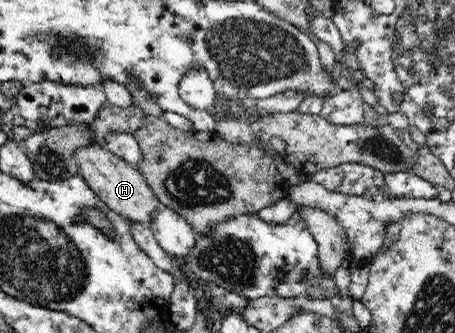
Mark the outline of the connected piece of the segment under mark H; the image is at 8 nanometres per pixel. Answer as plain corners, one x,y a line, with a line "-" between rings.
94,143
87,147
80,147
76,151
75,157
82,170
81,177
98,198
108,204
110,209
117,211
122,217
132,222
152,221
154,213
158,211
158,207
161,207
162,203
138,169
133,169
124,159
118,158
106,148

